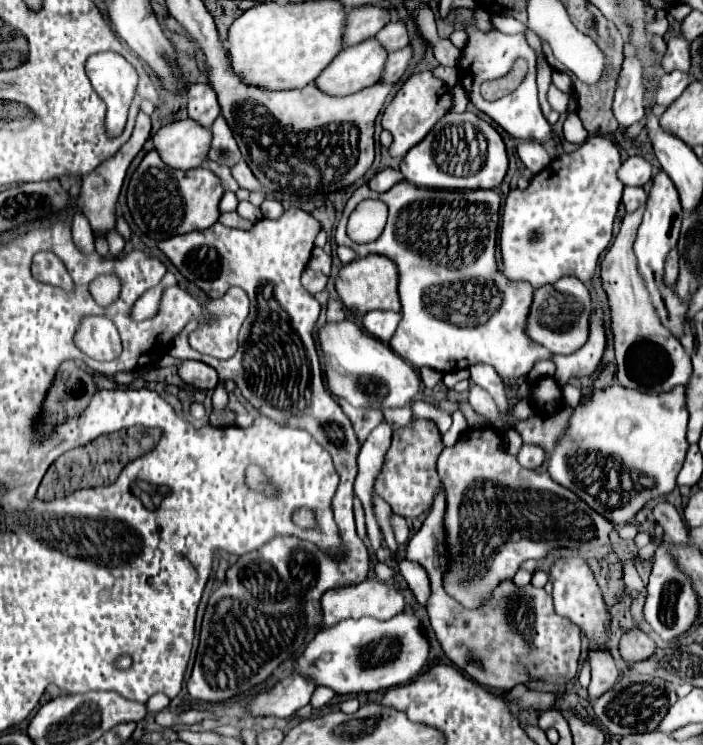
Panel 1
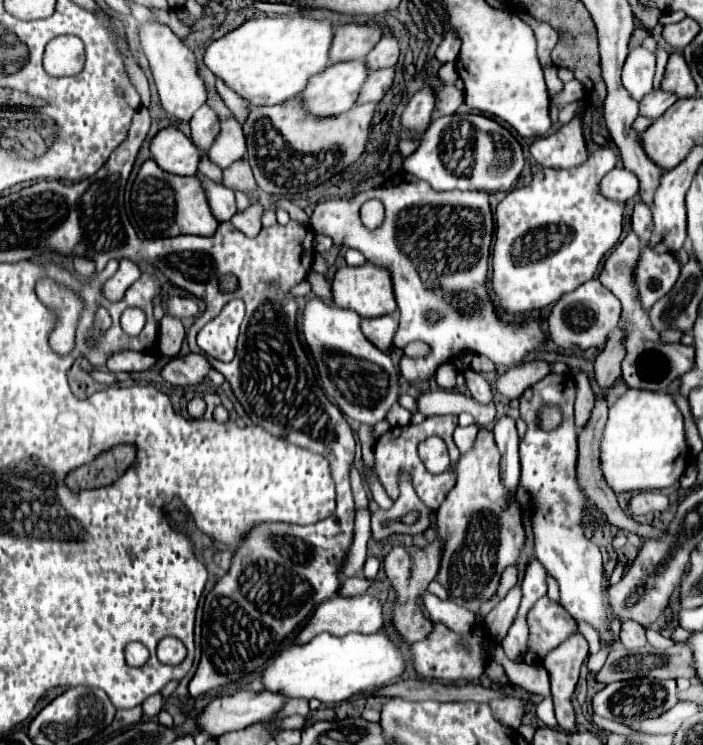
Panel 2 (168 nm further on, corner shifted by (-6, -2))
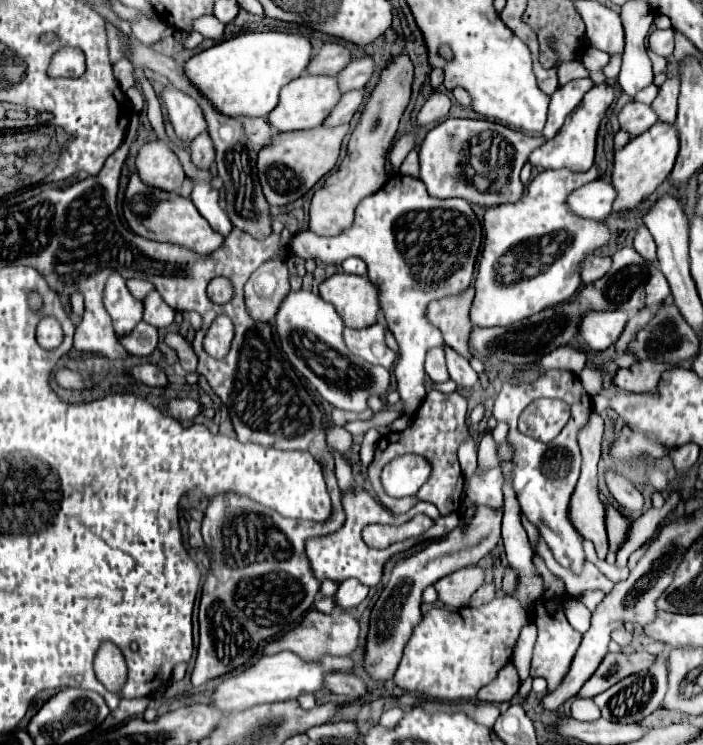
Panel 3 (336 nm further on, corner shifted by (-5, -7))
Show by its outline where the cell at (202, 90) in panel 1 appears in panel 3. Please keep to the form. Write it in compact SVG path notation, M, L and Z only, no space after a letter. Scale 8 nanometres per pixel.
M203 132L199 138L195 138L195 142L191 142L189 150L191 150L191 162L199 170L209 170L211 168L211 164L215 160L215 148L213 148L213 142L211 142L207 132Z

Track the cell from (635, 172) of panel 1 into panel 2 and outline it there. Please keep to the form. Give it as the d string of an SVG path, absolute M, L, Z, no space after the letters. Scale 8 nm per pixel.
M618 167L618 169L612 169L612 173L608 173L608 177L604 177L600 187L606 197L612 197L612 199L624 203L630 197L636 197L636 193L640 189L640 181L638 181L636 173L624 169L624 167Z

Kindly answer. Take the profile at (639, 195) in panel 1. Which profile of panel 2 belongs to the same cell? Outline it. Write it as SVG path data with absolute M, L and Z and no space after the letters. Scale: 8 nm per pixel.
M638 201L638 203L634 205L632 229L634 229L634 233L640 237L642 243L648 241L648 237L650 237L650 229L652 229L652 215L650 215L648 205L644 205L642 201Z

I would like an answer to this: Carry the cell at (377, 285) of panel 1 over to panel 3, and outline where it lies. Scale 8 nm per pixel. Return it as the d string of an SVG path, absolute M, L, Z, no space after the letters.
M333 274L319 286L319 296L333 304L347 328L367 328L377 322L377 290L367 276Z

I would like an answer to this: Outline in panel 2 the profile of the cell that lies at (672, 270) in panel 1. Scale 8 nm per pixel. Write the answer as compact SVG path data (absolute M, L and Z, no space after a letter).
M644 247L640 265L636 269L636 287L640 289L640 299L644 301L644 309L646 307L650 309L660 297L664 297L672 289L672 285L678 281L678 275L680 275L680 263L674 253L656 255L656 253L650 253L648 247Z

